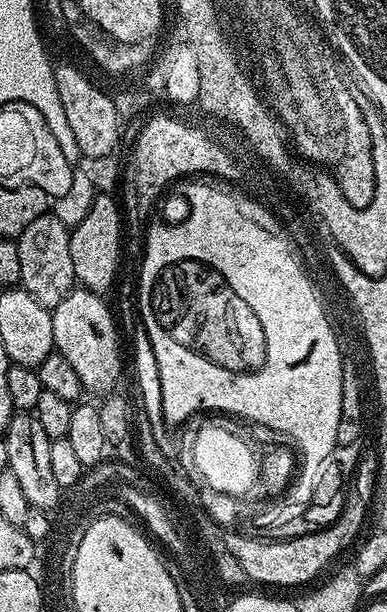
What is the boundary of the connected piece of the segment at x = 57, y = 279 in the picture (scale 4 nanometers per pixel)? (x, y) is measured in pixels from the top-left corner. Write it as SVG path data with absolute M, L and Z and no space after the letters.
M44 214L33 218L29 226L17 237L17 258L21 262L19 284L41 306L54 310L64 298L76 287L73 257L69 254L71 233L53 214Z

